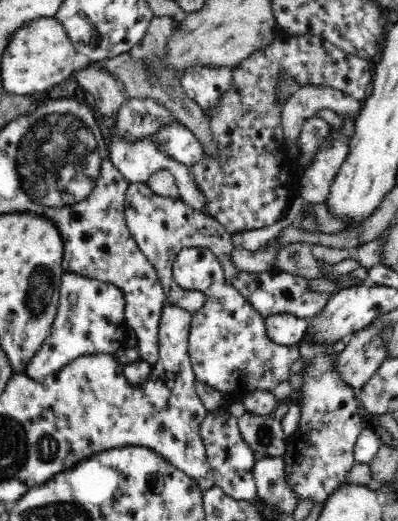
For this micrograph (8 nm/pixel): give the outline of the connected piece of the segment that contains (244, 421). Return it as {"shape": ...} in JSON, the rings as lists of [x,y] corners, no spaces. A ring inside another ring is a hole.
{"shape":[[[246,411],[237,419],[242,440],[258,458],[277,458],[284,454],[287,436],[282,431],[280,421],[273,415]]]}

